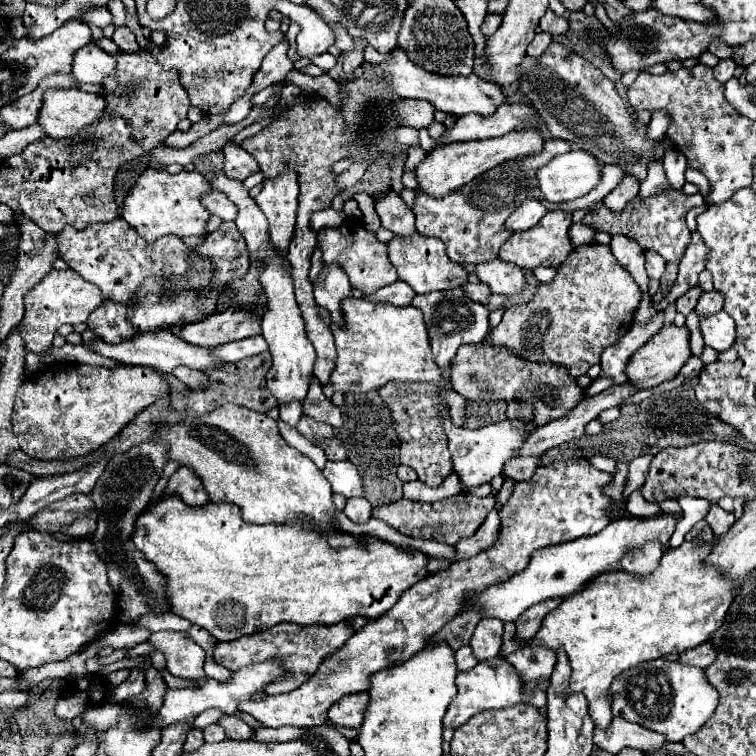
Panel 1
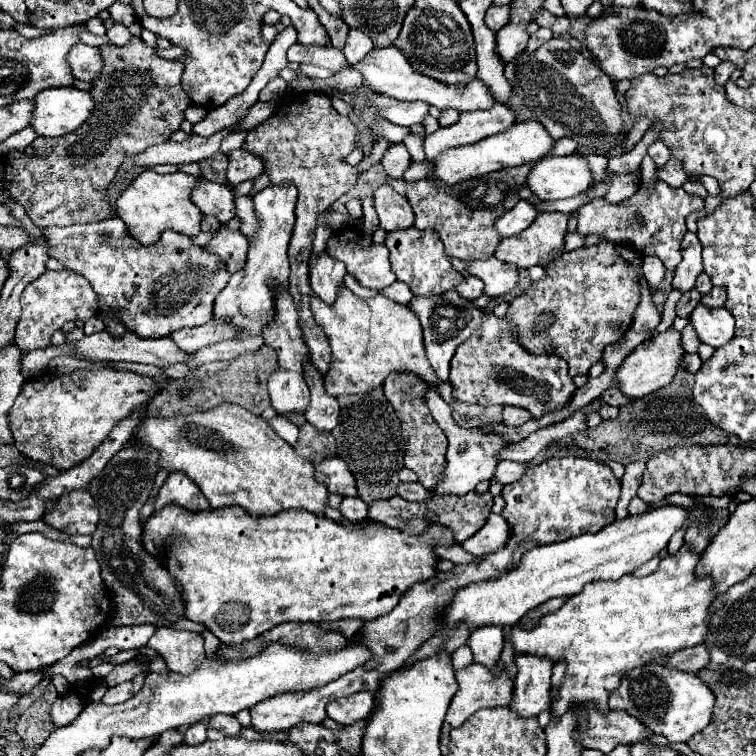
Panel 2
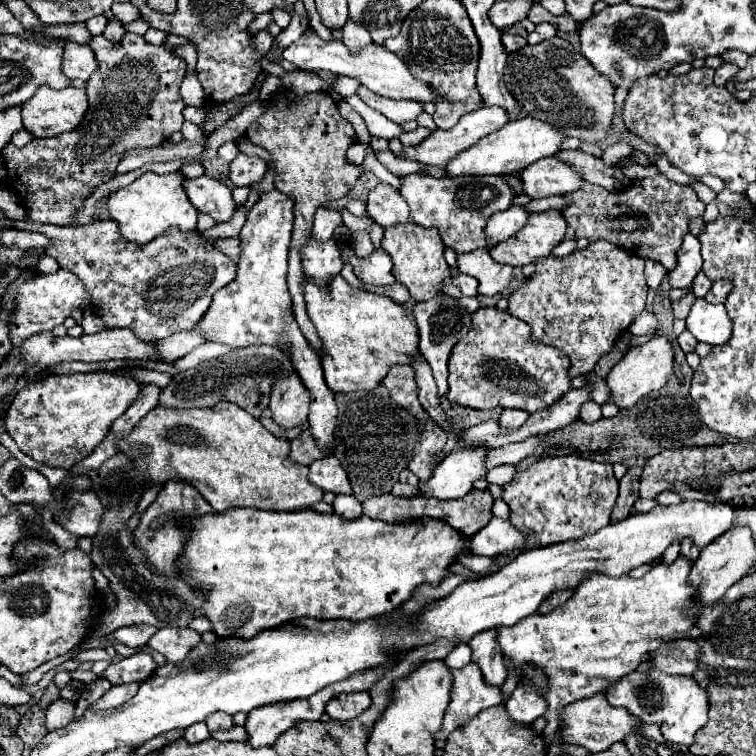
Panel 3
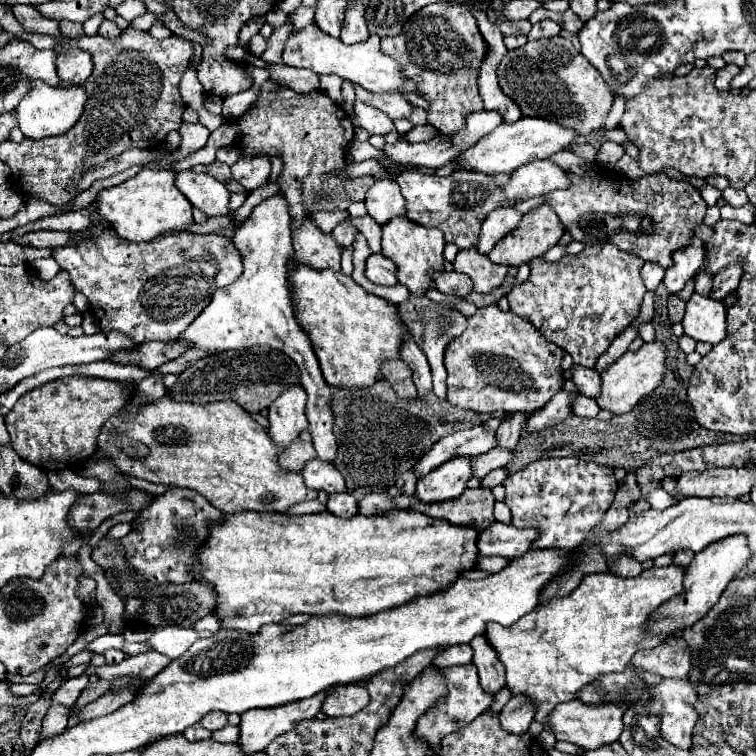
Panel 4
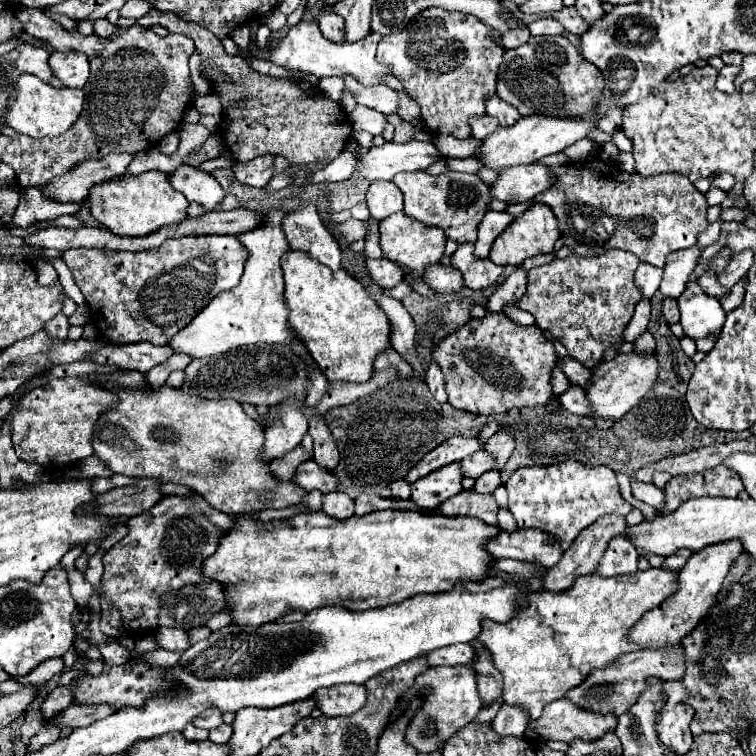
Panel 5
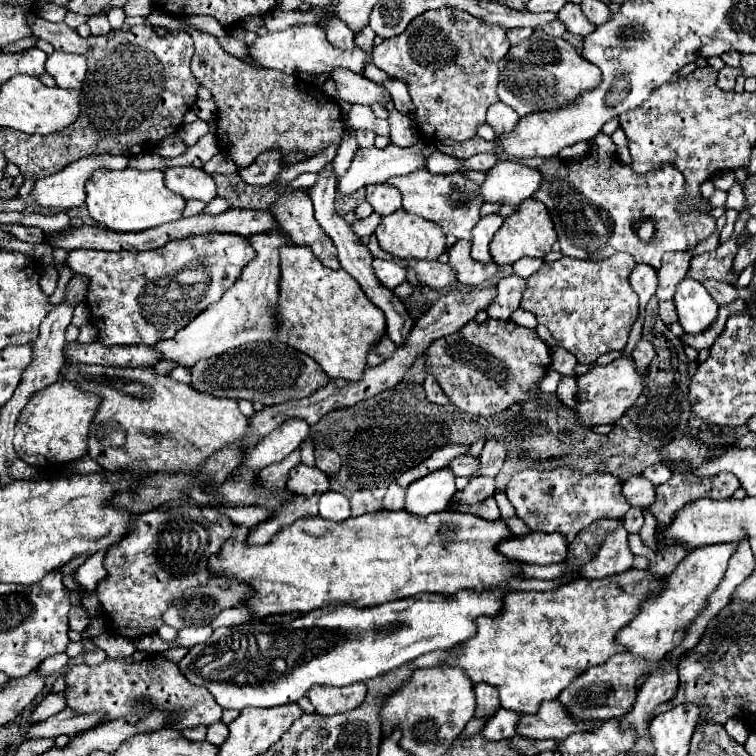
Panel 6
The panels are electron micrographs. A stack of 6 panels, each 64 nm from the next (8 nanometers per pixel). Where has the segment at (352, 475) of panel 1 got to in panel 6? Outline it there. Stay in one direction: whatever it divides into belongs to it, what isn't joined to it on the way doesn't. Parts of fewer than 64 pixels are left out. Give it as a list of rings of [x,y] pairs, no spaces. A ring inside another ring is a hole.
[[[298,464],[290,470],[286,486],[290,492],[298,496],[314,496],[328,490],[328,476],[322,476],[318,468],[308,468],[304,464]]]

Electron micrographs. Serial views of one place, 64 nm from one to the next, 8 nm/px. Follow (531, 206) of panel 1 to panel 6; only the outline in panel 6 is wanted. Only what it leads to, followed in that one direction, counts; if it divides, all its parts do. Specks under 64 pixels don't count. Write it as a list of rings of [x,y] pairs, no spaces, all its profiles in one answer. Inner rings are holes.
[[[490,214],[480,218],[480,222],[472,230],[472,258],[478,262],[492,262],[488,244],[494,238],[496,230],[502,226],[504,218],[498,214]]]

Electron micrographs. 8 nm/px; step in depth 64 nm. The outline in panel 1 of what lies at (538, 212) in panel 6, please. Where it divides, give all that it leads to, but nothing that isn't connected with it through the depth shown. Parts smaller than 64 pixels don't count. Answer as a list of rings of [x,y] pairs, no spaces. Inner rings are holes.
[[[552,210],[546,212],[540,222],[524,232],[514,232],[508,242],[500,248],[498,258],[510,264],[516,264],[520,268],[536,268],[536,266],[560,266],[568,252],[572,250],[572,244],[568,240],[568,228],[572,224],[572,212],[562,212],[562,210]]]

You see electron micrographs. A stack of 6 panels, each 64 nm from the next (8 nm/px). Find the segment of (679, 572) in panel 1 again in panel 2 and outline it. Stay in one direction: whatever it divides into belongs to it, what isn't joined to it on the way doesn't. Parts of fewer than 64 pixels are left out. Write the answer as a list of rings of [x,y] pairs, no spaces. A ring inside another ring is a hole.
[[[684,544],[674,556],[666,556],[660,560],[660,566],[656,572],[644,578],[636,578],[632,574],[622,576],[616,580],[594,580],[584,586],[580,594],[570,596],[560,610],[546,614],[538,620],[538,624],[532,630],[526,630],[524,626],[516,624],[510,634],[508,642],[514,648],[514,654],[526,654],[526,656],[540,656],[550,658],[554,664],[564,662],[566,674],[562,678],[562,684],[558,688],[558,698],[552,702],[552,720],[560,720],[564,712],[572,704],[580,704],[584,700],[600,700],[600,708],[608,708],[608,692],[620,684],[620,678],[634,670],[636,666],[650,664],[662,654],[696,646],[704,642],[704,634],[708,628],[708,608],[716,600],[716,594],[712,592],[712,580],[710,578],[694,578],[694,568],[698,564],[700,556],[692,554],[690,548]]]

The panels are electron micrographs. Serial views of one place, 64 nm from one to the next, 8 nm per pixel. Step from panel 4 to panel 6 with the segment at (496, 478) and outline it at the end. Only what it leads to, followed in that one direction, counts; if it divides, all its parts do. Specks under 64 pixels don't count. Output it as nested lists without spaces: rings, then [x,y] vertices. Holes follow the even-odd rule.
[[[472,478],[470,484],[456,492],[450,500],[450,504],[468,504],[468,506],[476,506],[480,502],[484,502],[488,496],[492,496],[496,490],[496,482],[494,478]]]

